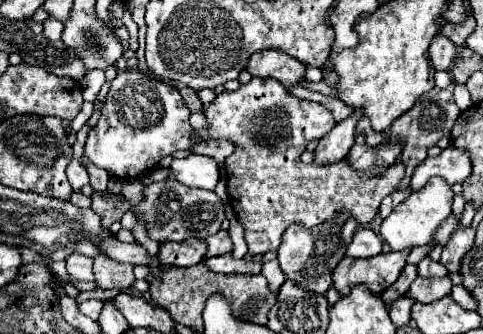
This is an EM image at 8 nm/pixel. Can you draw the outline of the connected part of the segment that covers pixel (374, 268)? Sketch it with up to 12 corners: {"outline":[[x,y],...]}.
{"outline":[[409,252],[345,256],[333,286],[347,296],[355,284],[381,294],[399,278]]}

